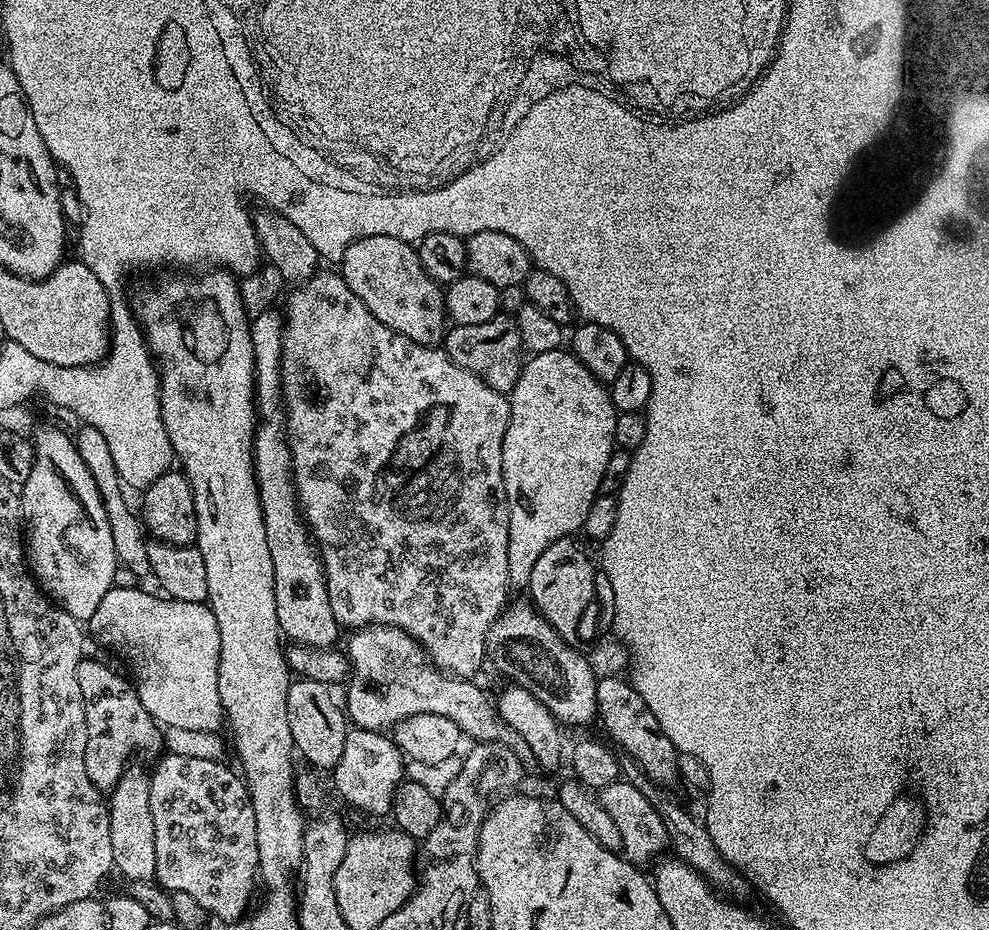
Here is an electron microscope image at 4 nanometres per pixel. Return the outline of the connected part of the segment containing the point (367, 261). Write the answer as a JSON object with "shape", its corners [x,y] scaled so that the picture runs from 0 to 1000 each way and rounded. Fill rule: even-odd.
{"shape":[[[393,254],[360,258],[342,282],[342,291],[350,308],[370,325],[370,333],[374,333],[382,346],[390,346],[394,355],[424,370],[441,372],[448,367],[451,337],[446,306],[427,290],[425,272],[414,259]]]}

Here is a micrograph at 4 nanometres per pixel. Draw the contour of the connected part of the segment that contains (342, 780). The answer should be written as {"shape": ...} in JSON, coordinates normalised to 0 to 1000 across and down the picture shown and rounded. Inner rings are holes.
{"shape":[[[357,782],[350,789],[346,815],[342,816],[340,826],[334,835],[340,842],[340,852],[356,869],[365,869],[376,877],[395,874],[399,852],[410,838],[410,814],[395,790],[374,787],[371,783]]]}

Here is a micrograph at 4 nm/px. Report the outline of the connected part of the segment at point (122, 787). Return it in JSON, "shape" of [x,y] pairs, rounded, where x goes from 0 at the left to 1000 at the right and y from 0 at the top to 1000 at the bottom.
{"shape":[[[130,824],[119,837],[117,846],[108,857],[111,880],[111,914],[116,937],[126,942],[126,947],[157,947],[156,927],[156,878],[152,876],[151,835],[148,830]]]}

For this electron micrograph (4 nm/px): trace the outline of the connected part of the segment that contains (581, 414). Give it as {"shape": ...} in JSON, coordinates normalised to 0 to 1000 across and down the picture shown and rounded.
{"shape":[[[569,373],[555,378],[541,380],[527,395],[526,405],[516,423],[514,435],[516,437],[516,454],[512,458],[512,471],[508,475],[508,514],[510,515],[510,533],[514,537],[514,552],[516,553],[516,583],[512,591],[512,604],[516,609],[521,602],[544,604],[544,600],[548,600],[551,591],[560,587],[562,581],[581,577],[589,569],[593,553],[597,553],[597,544],[601,544],[603,534],[608,532],[607,519],[609,510],[613,510],[613,497],[617,497],[617,488],[623,482],[621,454],[625,444],[619,431],[618,420],[608,409],[601,406],[601,402],[597,402],[597,398],[593,398],[593,394],[588,394],[588,389],[584,389],[584,385],[579,383],[577,377]]]}

